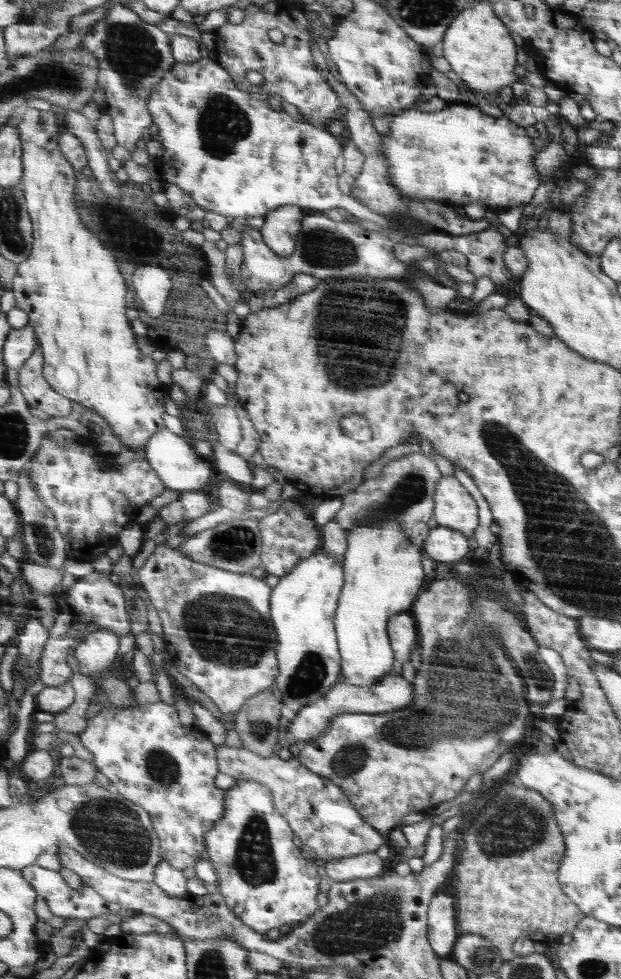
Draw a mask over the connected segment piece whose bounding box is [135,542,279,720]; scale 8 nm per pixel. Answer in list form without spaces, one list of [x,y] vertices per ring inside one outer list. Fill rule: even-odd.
[[[167,542],[156,546],[146,563],[136,570],[141,593],[149,598],[158,611],[165,637],[165,648],[171,663],[196,684],[196,686],[216,704],[218,710],[231,720],[240,712],[250,698],[273,689],[275,678],[279,675],[279,661],[276,654],[278,633],[274,632],[274,622],[270,620],[268,600],[270,588],[264,578],[258,580],[249,573],[234,574],[215,566],[194,562],[180,548],[169,548]]]

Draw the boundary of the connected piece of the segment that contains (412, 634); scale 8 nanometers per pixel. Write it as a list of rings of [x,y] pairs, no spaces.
[[[400,613],[388,620],[388,636],[398,662],[408,662],[410,650],[418,644],[416,624],[411,614]]]

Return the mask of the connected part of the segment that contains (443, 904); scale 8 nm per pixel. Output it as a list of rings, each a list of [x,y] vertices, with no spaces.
[[[438,890],[427,911],[428,939],[439,957],[450,957],[457,943],[456,920],[454,920],[454,898],[450,892]]]

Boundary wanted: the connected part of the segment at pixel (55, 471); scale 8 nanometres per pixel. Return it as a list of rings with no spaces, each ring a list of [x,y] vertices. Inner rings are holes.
[[[53,431],[45,434],[42,448],[28,467],[30,478],[38,484],[42,502],[56,514],[70,560],[94,564],[117,546],[120,533],[128,528],[128,524],[136,522],[141,508],[162,494],[166,485],[143,455],[118,469],[110,464],[102,470],[100,460],[96,460],[98,448],[68,448],[73,444],[56,442],[50,433]]]

